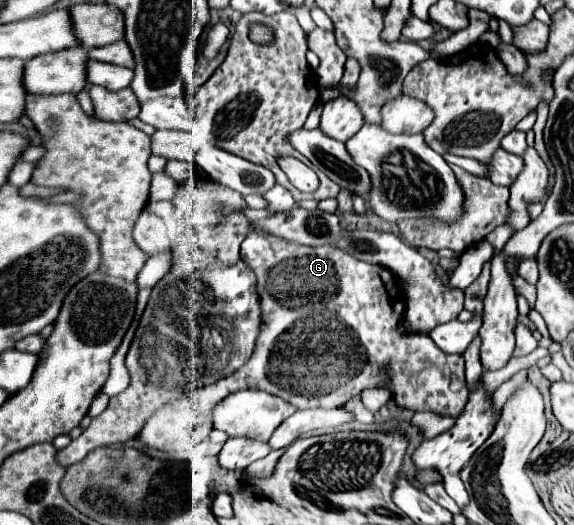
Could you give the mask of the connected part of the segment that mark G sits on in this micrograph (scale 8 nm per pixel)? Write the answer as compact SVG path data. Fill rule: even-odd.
M262 229L250 231L250 235L242 243L240 255L242 261L256 275L258 297L262 305L262 323L254 353L248 359L248 363L238 371L234 371L230 377L224 377L222 381L216 381L214 385L208 385L198 393L172 401L164 405L160 411L156 411L158 419L154 413L138 433L138 439L146 447L156 451L170 451L176 449L182 441L192 443L204 441L214 429L212 409L224 397L242 389L262 389L282 397L284 401L288 401L298 409L314 409L314 407L340 407L350 397L358 395L364 389L386 385L390 389L392 401L398 407L406 407L410 411L432 411L448 417L462 415L468 401L464 359L460 355L446 357L446 353L438 353L438 349L434 349L434 341L430 341L428 335L400 331L400 325L404 321L402 311L406 311L404 305L406 291L402 281L398 281L398 277L394 277L390 269L358 261L348 251L334 245L322 247L298 245L284 241L276 235L270 235Z

